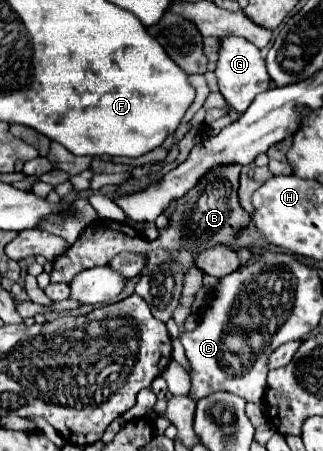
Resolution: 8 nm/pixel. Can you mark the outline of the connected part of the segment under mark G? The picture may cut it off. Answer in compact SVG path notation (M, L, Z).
M225 37L221 41L221 51L219 51L219 61L217 61L217 79L219 79L219 91L223 93L227 105L235 111L235 113L245 113L247 107L251 105L251 101L267 91L271 87L271 77L265 69L265 59L261 57L259 49L255 45L251 45L247 39L241 37Z

